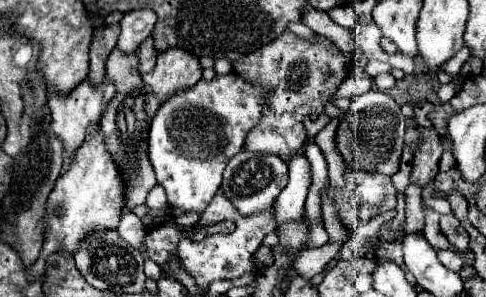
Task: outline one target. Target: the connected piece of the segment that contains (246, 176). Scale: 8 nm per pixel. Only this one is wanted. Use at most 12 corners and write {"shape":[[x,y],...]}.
{"shape":[[241,151],[221,191],[241,215],[269,209],[285,185],[279,155]]}

